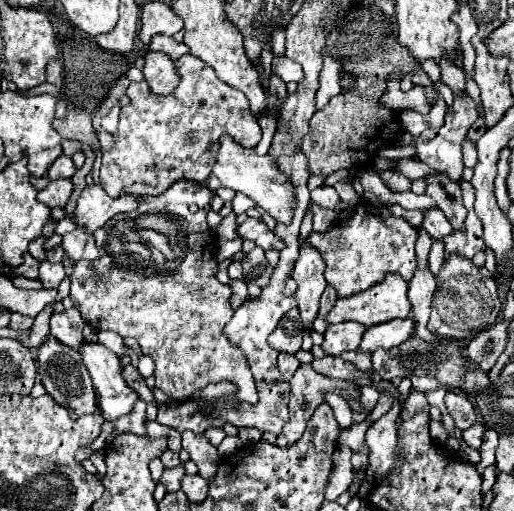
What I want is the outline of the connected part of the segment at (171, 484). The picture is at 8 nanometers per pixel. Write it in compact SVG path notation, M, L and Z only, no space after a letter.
M177 466L177 468L167 468L161 476L161 484L167 488L167 492L177 492L181 488L181 478L185 474L185 468L183 466Z

